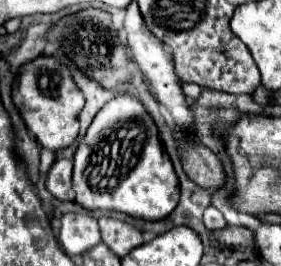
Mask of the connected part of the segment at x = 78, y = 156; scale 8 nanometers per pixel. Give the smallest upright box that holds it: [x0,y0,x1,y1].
[73,94,179,220]

